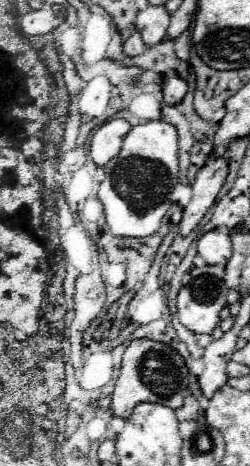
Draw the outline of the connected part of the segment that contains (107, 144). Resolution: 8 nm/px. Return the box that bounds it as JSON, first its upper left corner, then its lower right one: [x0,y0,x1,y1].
[91,119,131,165]

